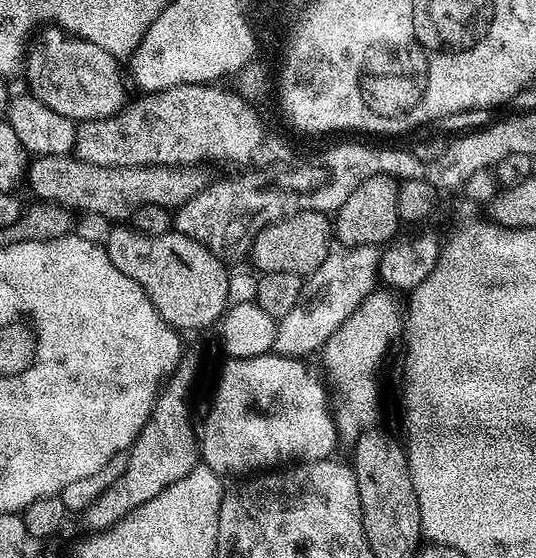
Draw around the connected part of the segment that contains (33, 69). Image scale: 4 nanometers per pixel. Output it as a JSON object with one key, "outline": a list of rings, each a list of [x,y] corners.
{"outline":[[[42,25],[33,32],[24,55],[27,88],[48,109],[64,117],[75,121],[103,119],[117,115],[128,99],[118,81],[118,63],[115,56],[92,41],[68,37],[57,25]]]}

